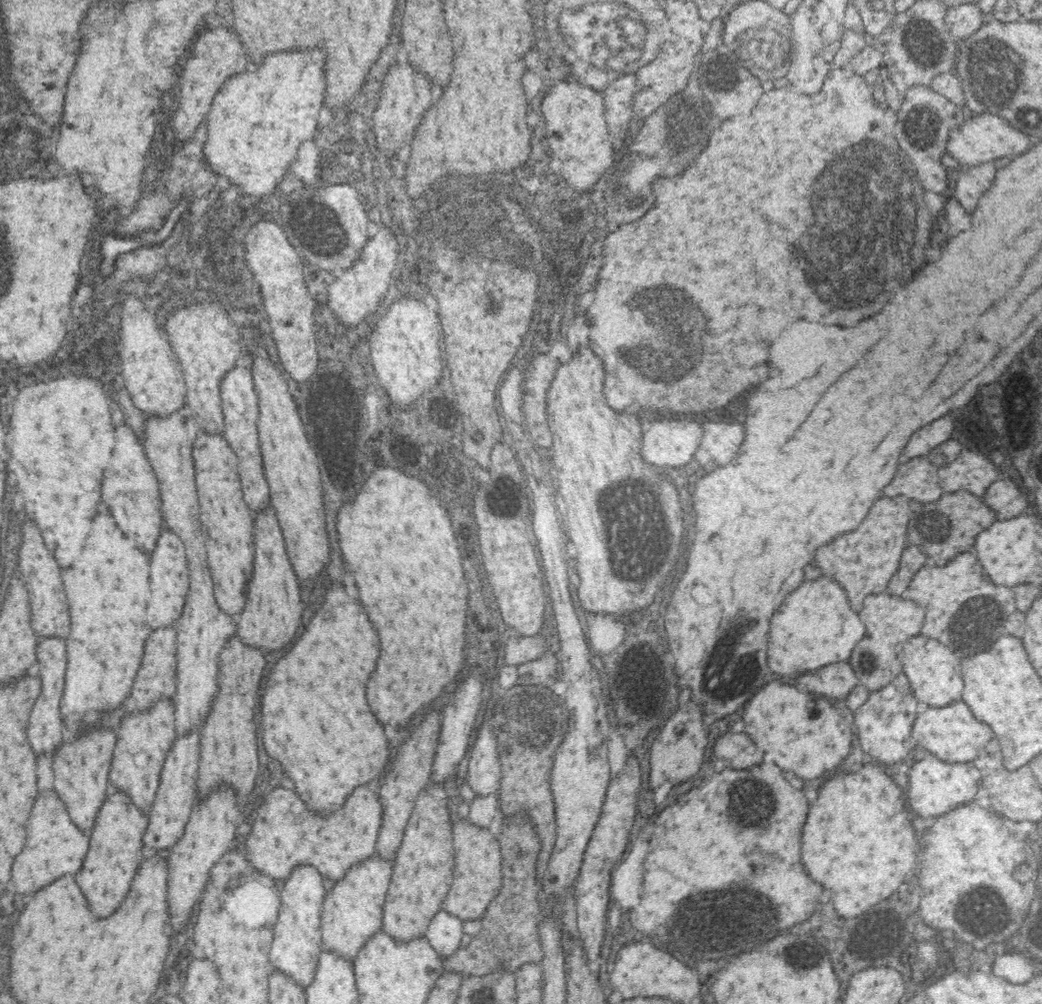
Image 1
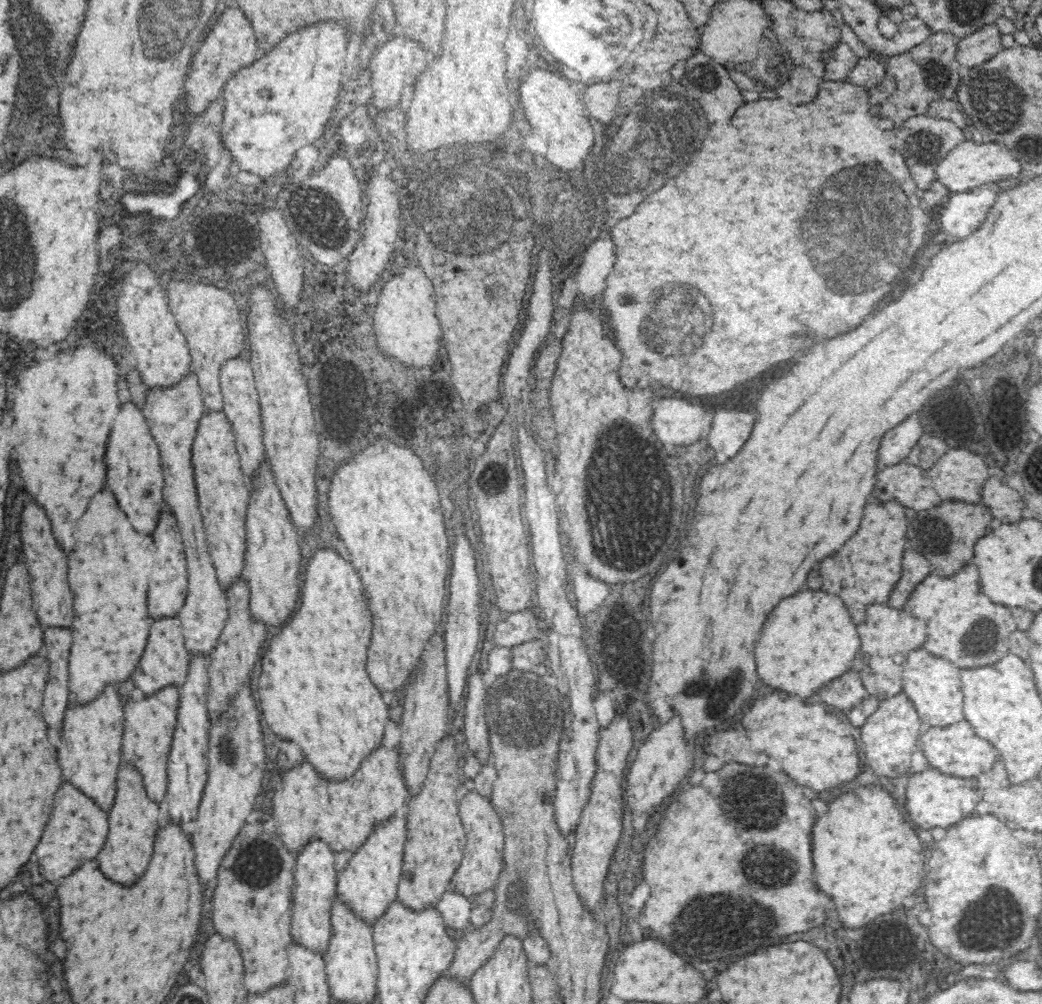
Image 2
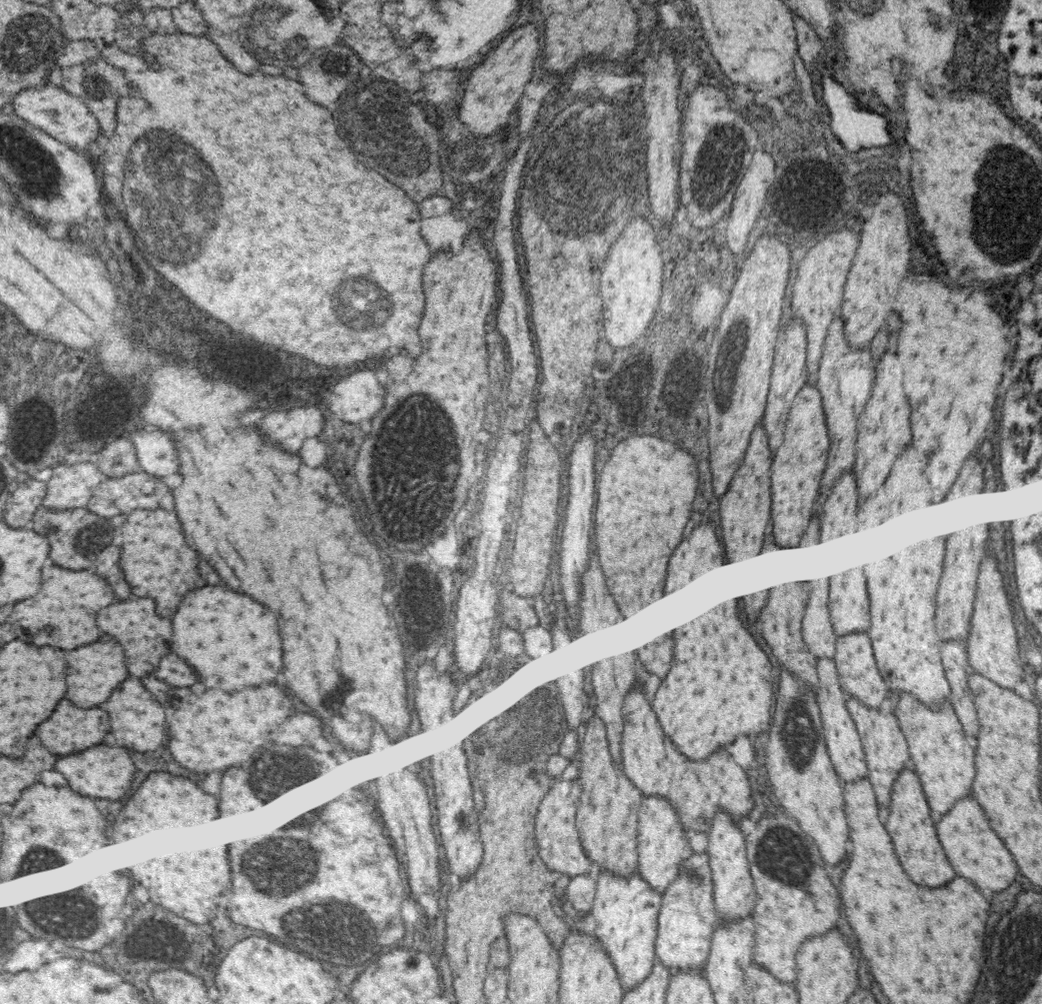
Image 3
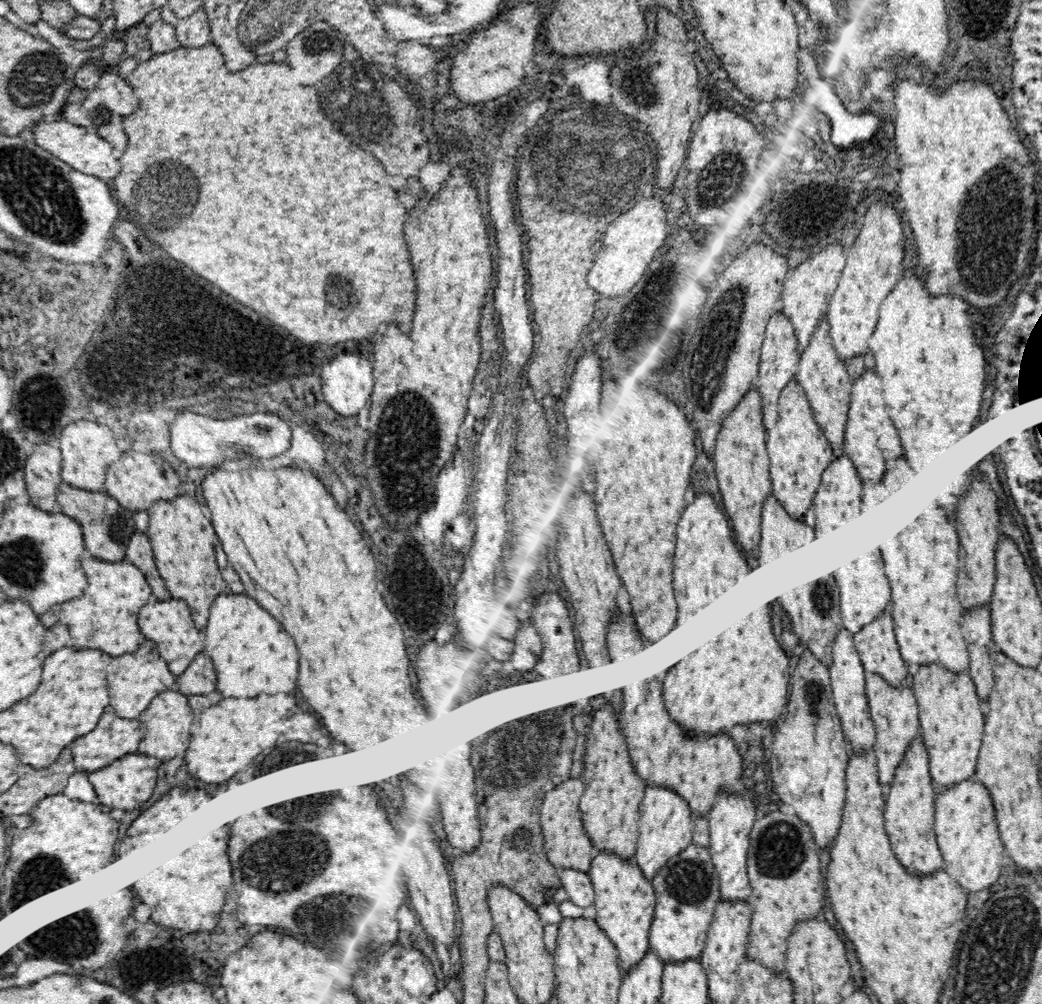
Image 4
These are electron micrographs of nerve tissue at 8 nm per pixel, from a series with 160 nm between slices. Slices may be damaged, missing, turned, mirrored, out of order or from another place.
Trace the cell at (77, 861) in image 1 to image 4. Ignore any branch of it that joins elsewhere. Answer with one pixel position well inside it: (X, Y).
(968, 841)

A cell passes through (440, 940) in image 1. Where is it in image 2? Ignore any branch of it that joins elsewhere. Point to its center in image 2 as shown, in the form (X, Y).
(455, 908)

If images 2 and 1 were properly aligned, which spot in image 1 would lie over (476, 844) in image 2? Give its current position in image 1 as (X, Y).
(470, 851)

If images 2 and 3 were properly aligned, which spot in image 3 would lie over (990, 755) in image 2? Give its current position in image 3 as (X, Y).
(42, 730)

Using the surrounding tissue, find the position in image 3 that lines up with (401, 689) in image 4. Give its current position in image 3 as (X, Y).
(402, 693)

